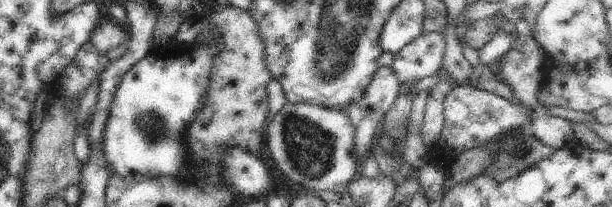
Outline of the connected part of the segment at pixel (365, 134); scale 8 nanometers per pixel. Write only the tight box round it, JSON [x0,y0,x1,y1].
[345,67,400,160]

